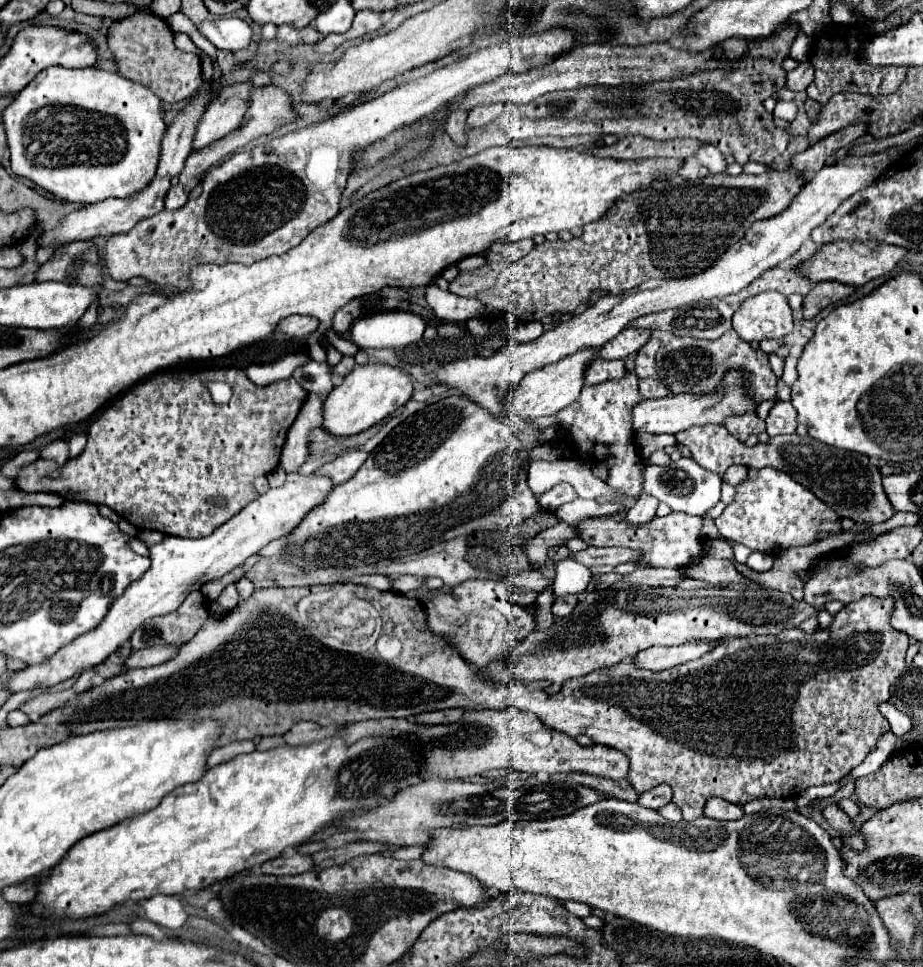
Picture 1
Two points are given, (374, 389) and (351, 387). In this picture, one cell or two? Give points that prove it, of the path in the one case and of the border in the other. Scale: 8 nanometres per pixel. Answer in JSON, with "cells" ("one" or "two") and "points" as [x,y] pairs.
{"cells":"one","points":[[363,388]]}

